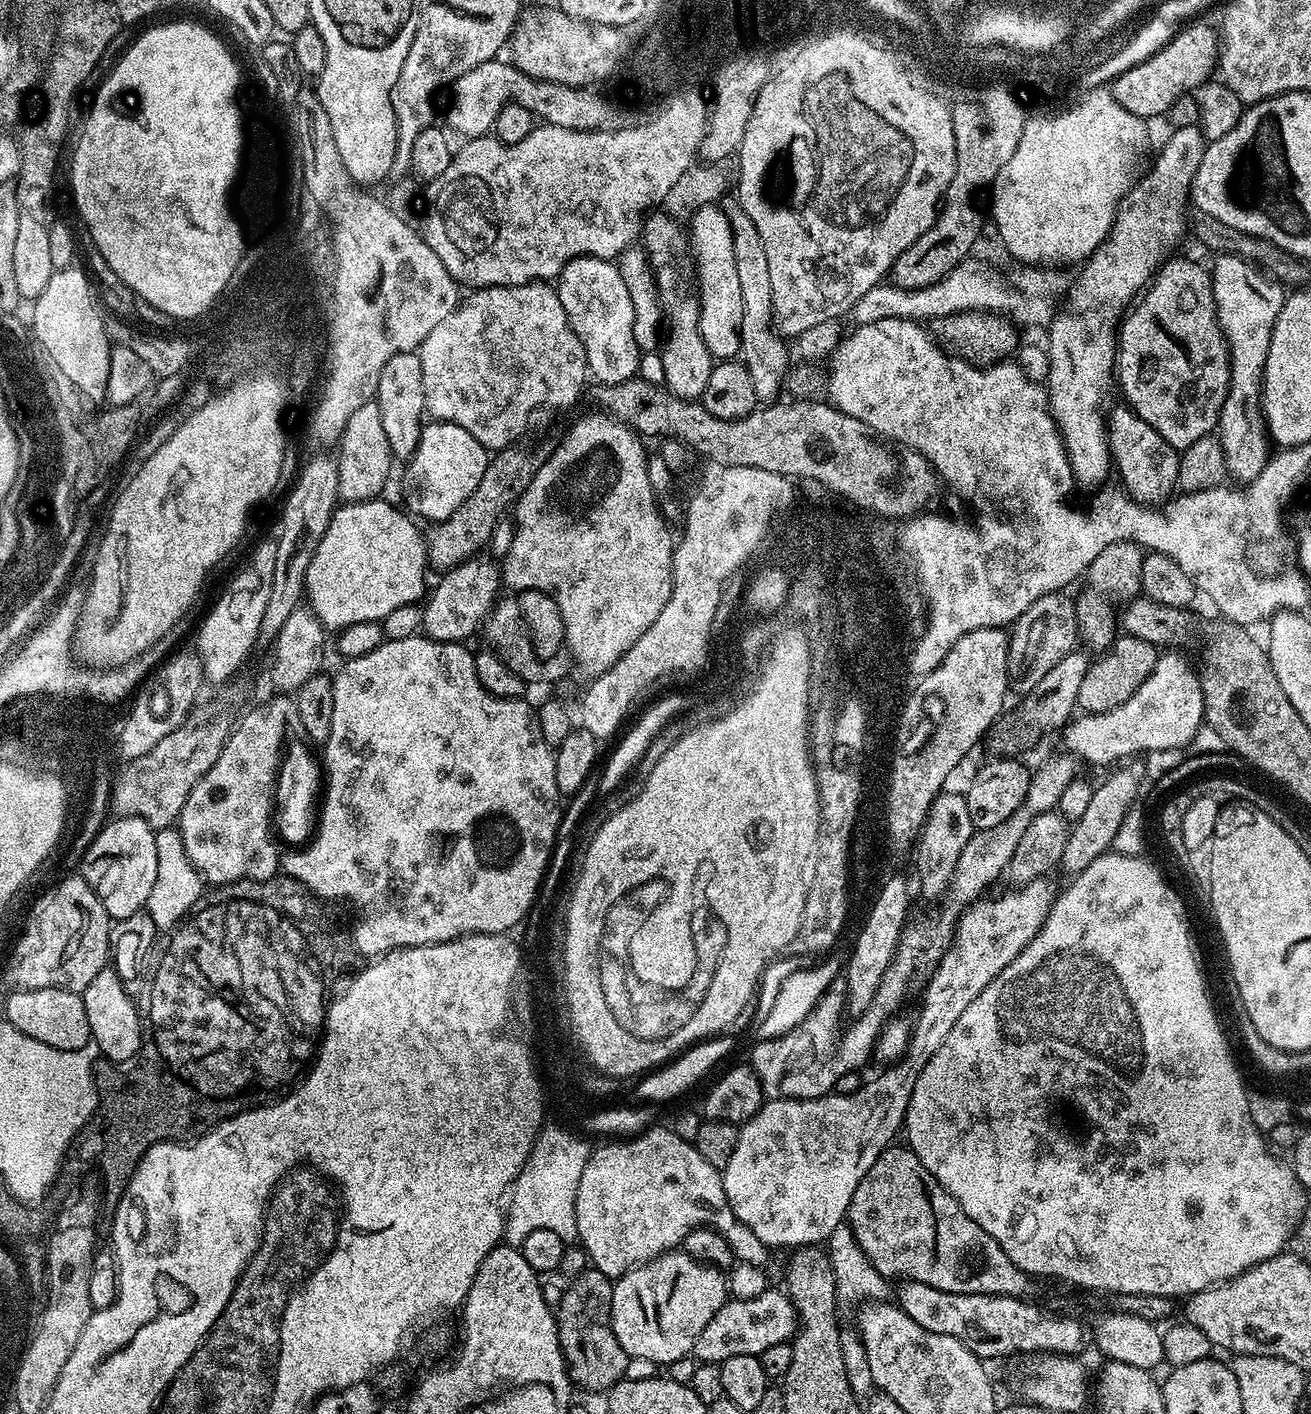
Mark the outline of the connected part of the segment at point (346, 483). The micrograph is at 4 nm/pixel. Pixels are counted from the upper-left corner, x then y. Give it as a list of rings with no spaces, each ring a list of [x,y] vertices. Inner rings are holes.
[[[370,399],[346,422],[346,430],[338,441],[338,490],[340,500],[357,504],[359,500],[375,500],[381,495],[384,483],[392,472],[394,457],[390,450],[390,441],[386,439],[386,429],[382,426],[382,410],[378,410],[375,399]]]

